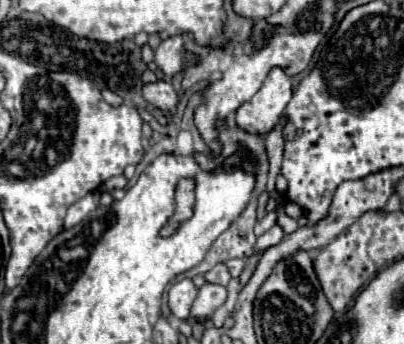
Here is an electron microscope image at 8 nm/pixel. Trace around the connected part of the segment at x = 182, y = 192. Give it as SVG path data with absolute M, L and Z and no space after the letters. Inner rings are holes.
M180 178L178 180L178 184L176 184L176 208L174 208L174 214L170 216L170 220L166 222L166 226L160 230L160 236L164 236L164 238L172 236L182 222L192 218L194 200L196 200L194 188L196 188L194 178Z

